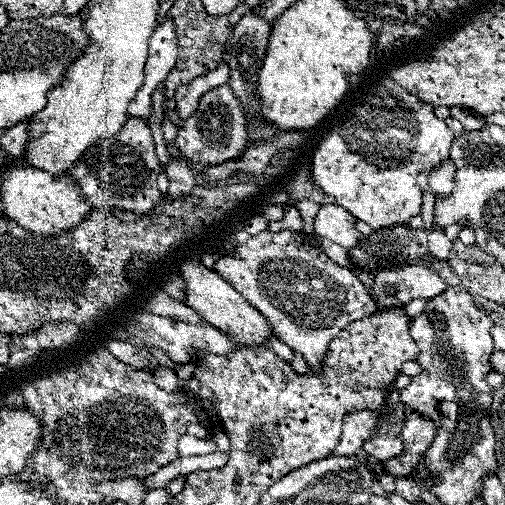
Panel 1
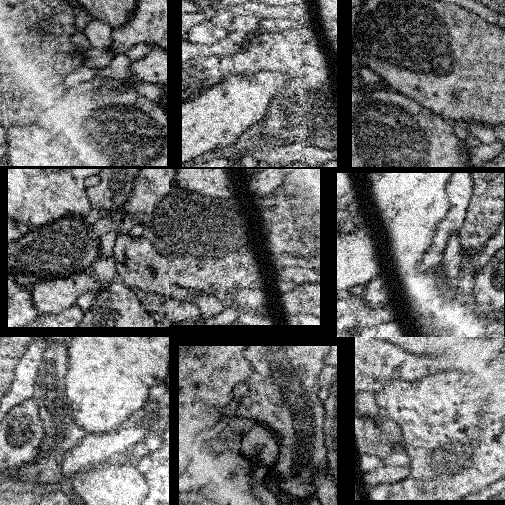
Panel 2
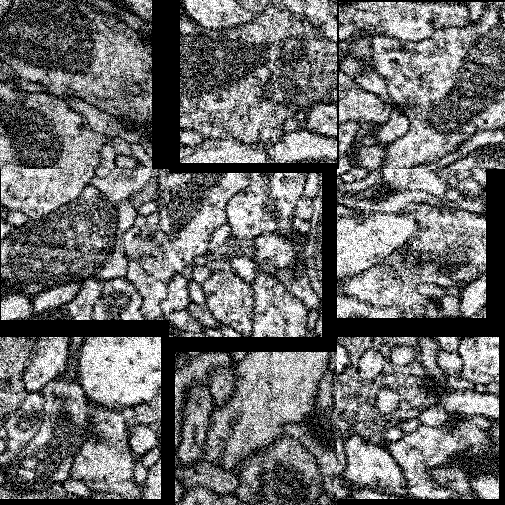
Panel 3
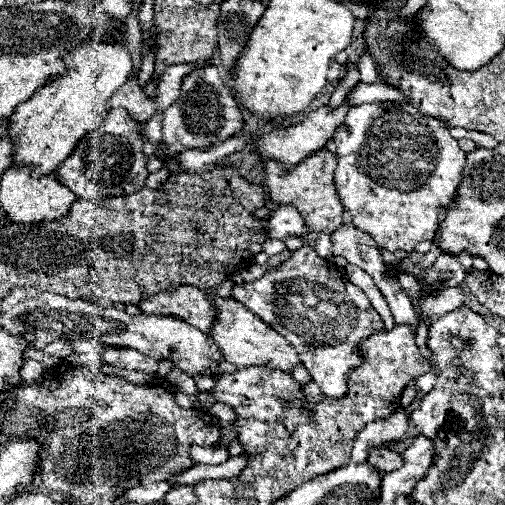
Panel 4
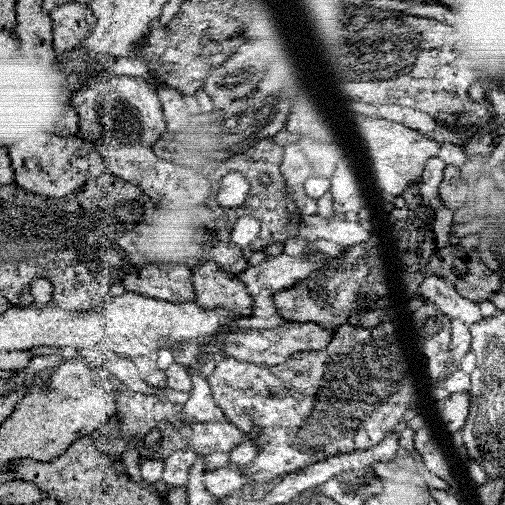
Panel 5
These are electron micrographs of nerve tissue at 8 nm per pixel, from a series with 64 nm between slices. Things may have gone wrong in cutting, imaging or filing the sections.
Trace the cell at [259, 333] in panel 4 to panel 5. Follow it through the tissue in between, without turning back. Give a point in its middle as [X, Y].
[217, 290]

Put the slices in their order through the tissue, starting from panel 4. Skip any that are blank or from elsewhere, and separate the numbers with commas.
4, 1, 2, 3, 5

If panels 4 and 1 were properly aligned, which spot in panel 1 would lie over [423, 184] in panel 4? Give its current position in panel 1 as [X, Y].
[408, 163]

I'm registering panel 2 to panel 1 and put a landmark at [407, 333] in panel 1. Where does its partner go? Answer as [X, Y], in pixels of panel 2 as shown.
[241, 354]

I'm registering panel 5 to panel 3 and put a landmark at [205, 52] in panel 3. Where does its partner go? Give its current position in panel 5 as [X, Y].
[33, 223]

